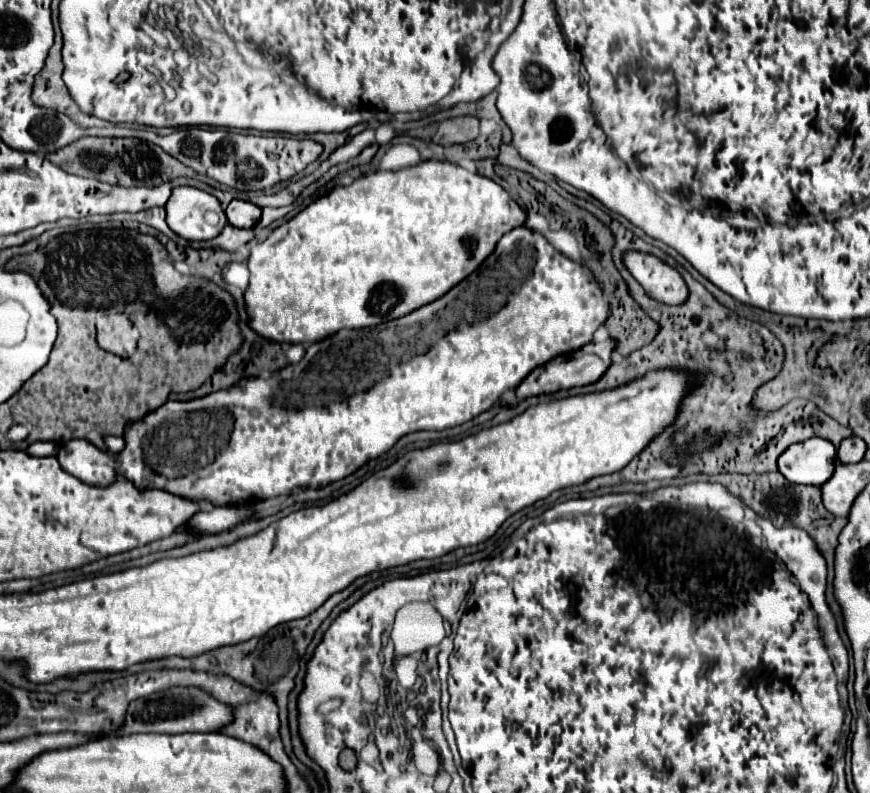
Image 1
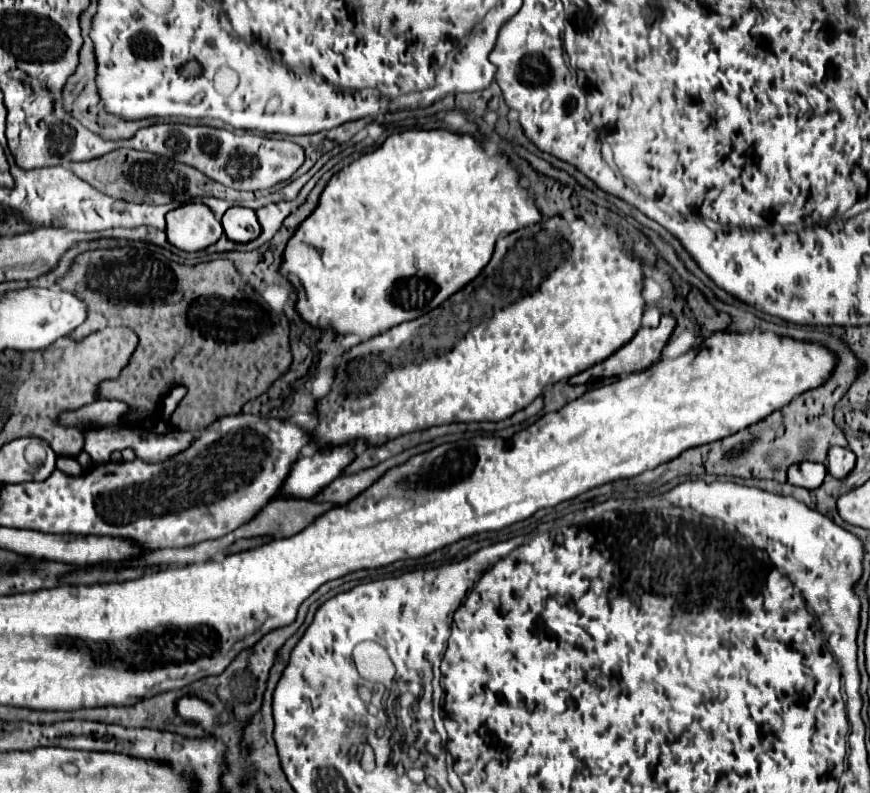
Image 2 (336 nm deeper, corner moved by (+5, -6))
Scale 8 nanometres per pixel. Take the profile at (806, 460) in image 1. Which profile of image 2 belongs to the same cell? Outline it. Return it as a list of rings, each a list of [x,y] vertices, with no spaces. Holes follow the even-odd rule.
[[[799,462],[791,464],[787,470],[787,482],[793,486],[801,486],[807,490],[815,490],[823,484],[827,470],[823,464],[817,462]]]

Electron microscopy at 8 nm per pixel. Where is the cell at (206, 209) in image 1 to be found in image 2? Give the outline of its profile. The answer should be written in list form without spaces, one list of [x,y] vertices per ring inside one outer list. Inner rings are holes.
[[[189,202],[167,212],[167,238],[179,250],[203,250],[221,236],[223,226],[205,204]]]

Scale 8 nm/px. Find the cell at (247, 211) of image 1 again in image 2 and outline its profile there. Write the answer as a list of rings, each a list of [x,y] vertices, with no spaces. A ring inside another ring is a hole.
[[[229,208],[223,214],[223,230],[227,234],[227,238],[231,238],[233,242],[249,242],[251,240],[251,232],[247,230],[247,226],[255,224],[255,212],[249,208]]]

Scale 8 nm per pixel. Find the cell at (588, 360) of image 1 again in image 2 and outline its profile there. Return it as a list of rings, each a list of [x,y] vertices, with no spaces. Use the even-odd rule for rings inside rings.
[[[661,316],[661,324],[657,328],[641,328],[615,354],[587,368],[585,372],[573,376],[569,384],[587,384],[593,378],[611,378],[625,372],[645,370],[659,358],[661,348],[665,346],[673,328],[675,328],[675,320],[671,316]]]

